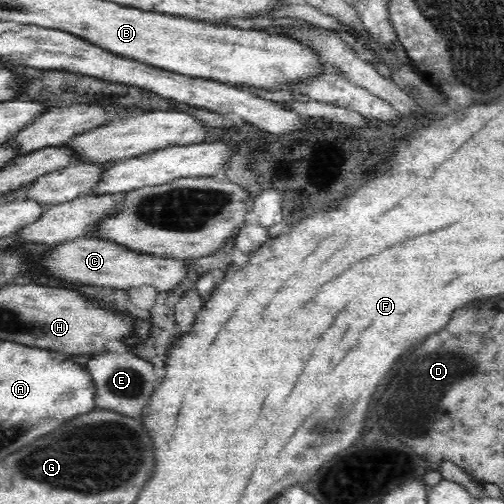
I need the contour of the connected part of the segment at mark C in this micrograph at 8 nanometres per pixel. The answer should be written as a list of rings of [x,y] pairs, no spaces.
[[[82,237],[64,241],[48,254],[44,254],[40,262],[40,270],[48,278],[80,282],[88,286],[112,286],[112,288],[138,288],[150,285],[157,292],[169,291],[179,286],[187,273],[187,260],[174,260],[141,254],[129,248],[119,246],[112,240]]]

